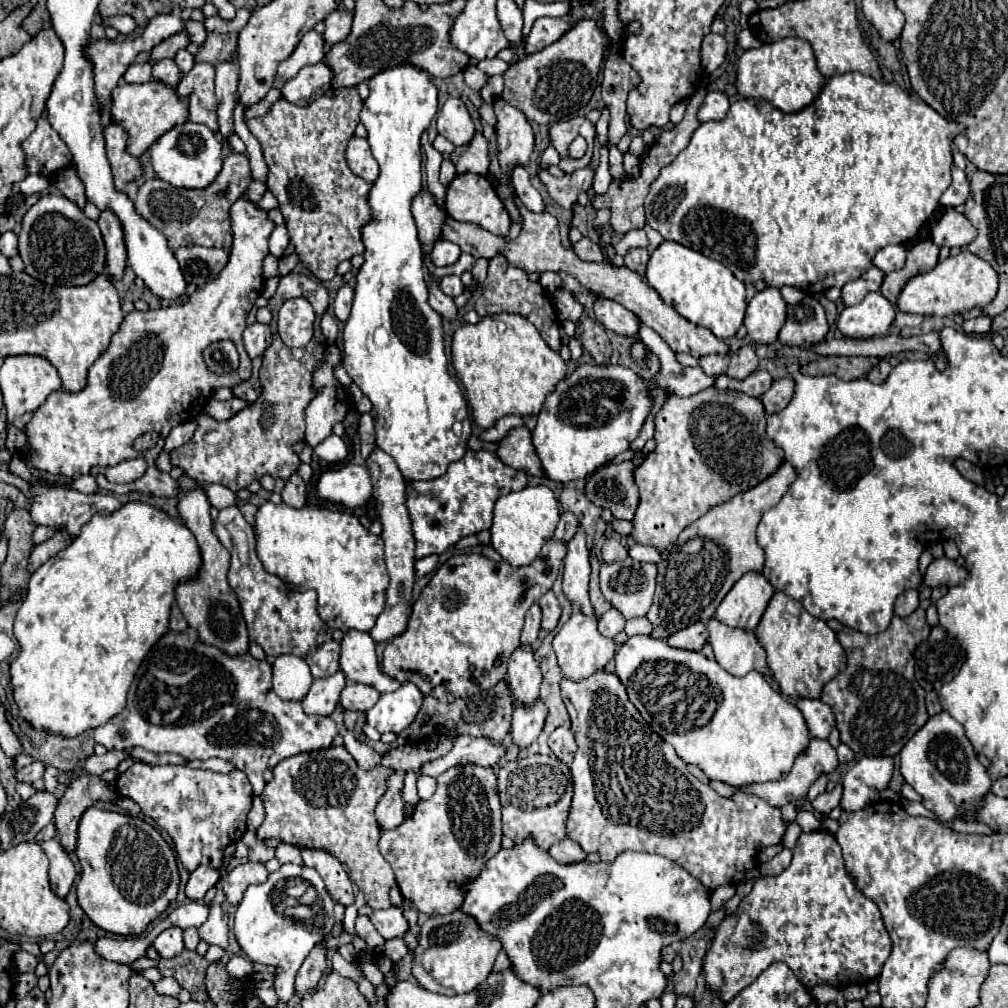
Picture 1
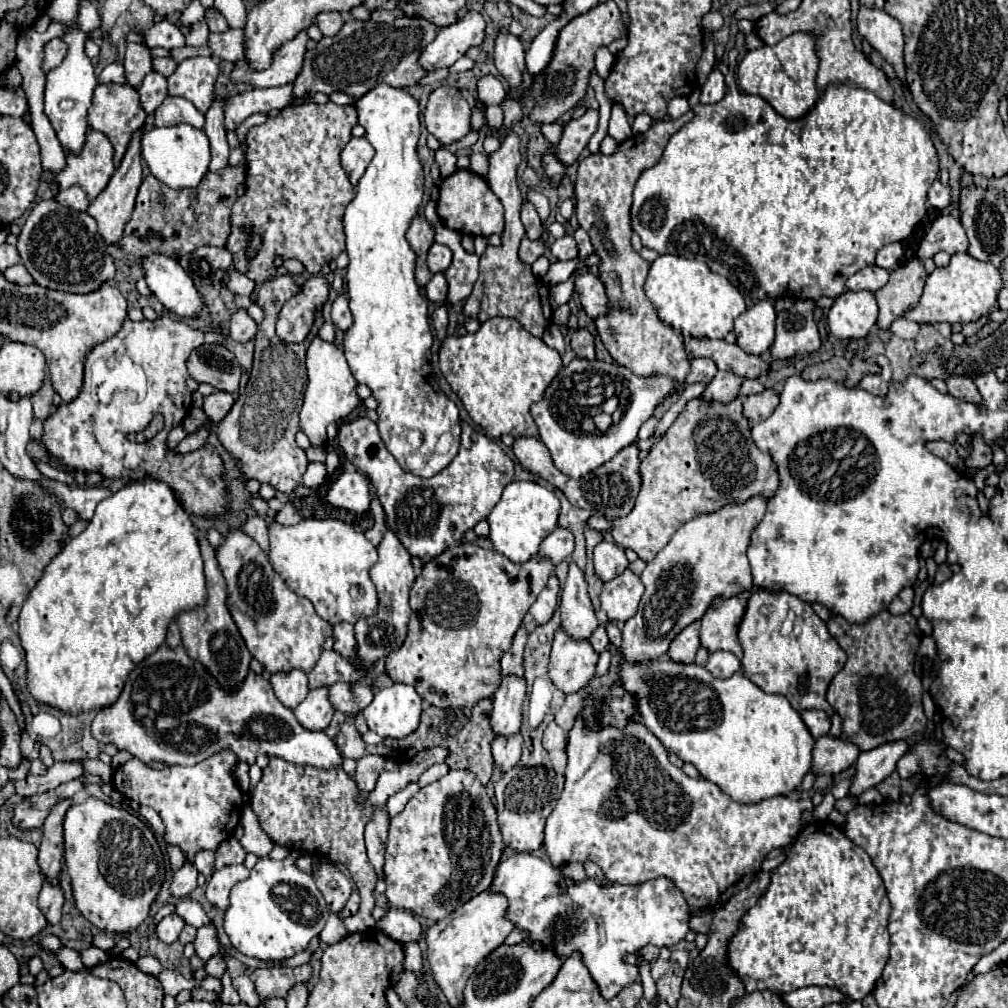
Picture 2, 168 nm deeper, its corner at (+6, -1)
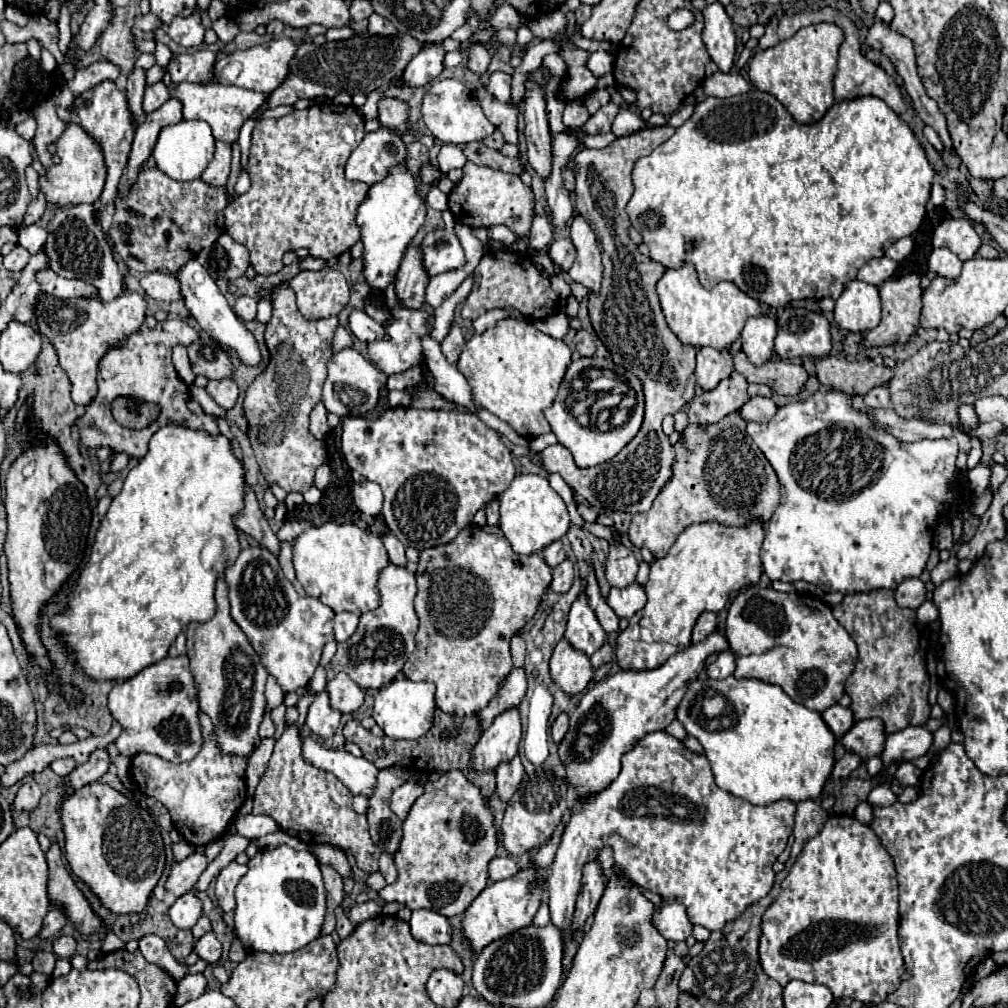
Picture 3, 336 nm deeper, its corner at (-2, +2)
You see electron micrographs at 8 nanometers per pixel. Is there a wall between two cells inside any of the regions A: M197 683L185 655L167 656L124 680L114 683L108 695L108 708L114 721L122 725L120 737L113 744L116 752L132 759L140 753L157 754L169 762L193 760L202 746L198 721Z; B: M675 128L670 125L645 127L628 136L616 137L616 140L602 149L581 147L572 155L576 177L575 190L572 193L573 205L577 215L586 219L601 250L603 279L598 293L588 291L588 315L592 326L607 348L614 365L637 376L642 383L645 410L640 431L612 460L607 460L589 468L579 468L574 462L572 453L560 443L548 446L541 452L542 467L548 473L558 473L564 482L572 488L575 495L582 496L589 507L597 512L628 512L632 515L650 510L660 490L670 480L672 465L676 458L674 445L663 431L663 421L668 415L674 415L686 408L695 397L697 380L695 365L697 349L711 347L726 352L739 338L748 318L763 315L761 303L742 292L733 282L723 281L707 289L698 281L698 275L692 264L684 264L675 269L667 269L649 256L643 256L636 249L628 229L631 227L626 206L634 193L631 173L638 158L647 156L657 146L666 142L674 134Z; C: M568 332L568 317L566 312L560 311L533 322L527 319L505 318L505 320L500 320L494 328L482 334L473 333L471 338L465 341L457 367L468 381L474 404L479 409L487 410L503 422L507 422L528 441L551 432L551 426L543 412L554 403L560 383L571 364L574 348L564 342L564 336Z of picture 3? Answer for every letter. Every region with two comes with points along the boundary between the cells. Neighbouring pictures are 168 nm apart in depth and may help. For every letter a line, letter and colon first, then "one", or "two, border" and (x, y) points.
A: one
B: two, border (666, 268), (665, 272), (655, 283), (655, 290), (665, 322), (682, 342), (697, 348)
C: two, border (532, 322), (538, 330), (557, 339), (563, 339)

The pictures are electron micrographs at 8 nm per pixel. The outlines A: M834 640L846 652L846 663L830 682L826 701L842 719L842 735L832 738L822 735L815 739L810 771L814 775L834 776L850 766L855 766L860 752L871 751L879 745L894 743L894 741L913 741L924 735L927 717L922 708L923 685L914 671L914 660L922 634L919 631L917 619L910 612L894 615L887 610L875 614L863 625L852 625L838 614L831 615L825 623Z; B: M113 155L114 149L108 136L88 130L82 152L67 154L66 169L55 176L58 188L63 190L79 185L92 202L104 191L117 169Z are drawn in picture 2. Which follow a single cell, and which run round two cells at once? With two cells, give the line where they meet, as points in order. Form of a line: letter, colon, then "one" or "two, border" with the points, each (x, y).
A: two, border (838, 738), (852, 742), (861, 751)
B: one

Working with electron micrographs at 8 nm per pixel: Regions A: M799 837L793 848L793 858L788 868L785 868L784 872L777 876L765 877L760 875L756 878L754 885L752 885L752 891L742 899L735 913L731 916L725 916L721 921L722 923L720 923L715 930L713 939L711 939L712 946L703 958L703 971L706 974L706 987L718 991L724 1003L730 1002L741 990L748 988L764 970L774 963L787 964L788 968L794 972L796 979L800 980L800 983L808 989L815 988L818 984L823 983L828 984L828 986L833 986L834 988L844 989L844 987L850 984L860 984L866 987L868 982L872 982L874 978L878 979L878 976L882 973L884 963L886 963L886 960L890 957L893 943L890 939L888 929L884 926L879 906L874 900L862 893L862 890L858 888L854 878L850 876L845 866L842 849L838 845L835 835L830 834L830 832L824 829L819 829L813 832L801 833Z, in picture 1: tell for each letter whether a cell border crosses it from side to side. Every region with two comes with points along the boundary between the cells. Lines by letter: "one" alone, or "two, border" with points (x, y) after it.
A: one

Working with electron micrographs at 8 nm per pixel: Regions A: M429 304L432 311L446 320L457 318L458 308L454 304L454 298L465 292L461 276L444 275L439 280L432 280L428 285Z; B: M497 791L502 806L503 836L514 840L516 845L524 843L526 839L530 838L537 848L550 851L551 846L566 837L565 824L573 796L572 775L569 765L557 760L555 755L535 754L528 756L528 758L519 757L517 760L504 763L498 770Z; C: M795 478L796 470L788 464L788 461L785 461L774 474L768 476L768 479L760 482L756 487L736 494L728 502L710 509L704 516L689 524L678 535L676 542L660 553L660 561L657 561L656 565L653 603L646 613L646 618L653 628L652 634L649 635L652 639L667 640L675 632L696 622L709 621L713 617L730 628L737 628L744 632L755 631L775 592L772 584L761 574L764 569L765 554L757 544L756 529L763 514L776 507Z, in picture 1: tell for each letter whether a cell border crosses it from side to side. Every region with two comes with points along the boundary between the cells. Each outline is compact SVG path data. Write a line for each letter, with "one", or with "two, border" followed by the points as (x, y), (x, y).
A: two, border (438, 280), (438, 286), (453, 299)
B: one
C: two, border (760, 573), (751, 571), (742, 575), (721, 599), (714, 616)

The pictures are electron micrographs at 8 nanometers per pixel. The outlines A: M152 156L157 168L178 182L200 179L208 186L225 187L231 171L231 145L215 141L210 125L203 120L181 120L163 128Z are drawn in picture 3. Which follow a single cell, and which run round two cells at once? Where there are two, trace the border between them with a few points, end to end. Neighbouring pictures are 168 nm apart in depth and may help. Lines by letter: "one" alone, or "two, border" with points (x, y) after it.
A: two, border (215, 141), (213, 155), (199, 175), (200, 178)

